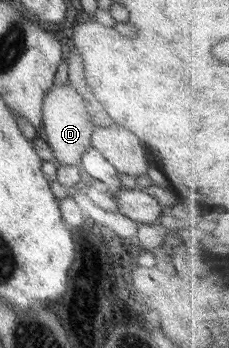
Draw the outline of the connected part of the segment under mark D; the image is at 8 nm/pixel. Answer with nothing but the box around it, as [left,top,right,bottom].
[41,81,96,165]

